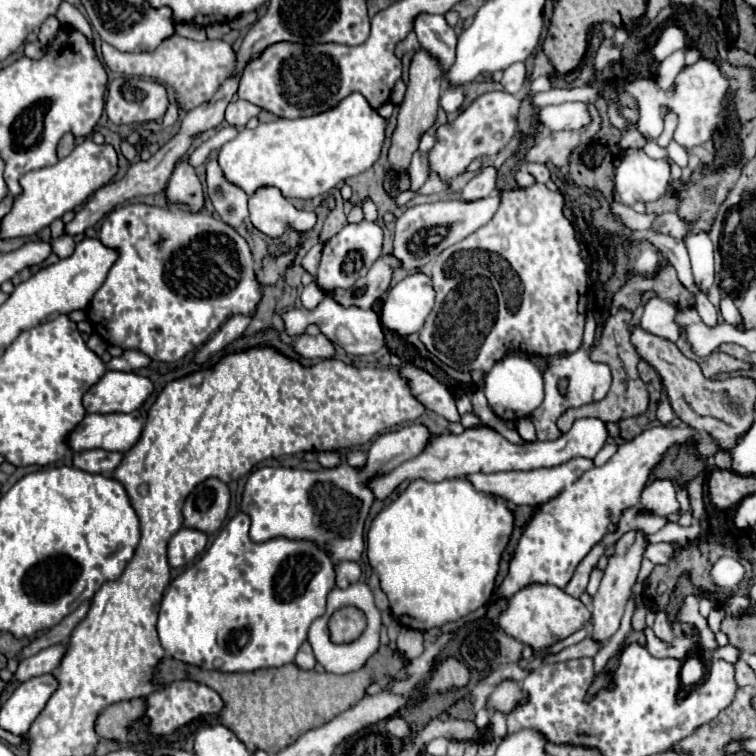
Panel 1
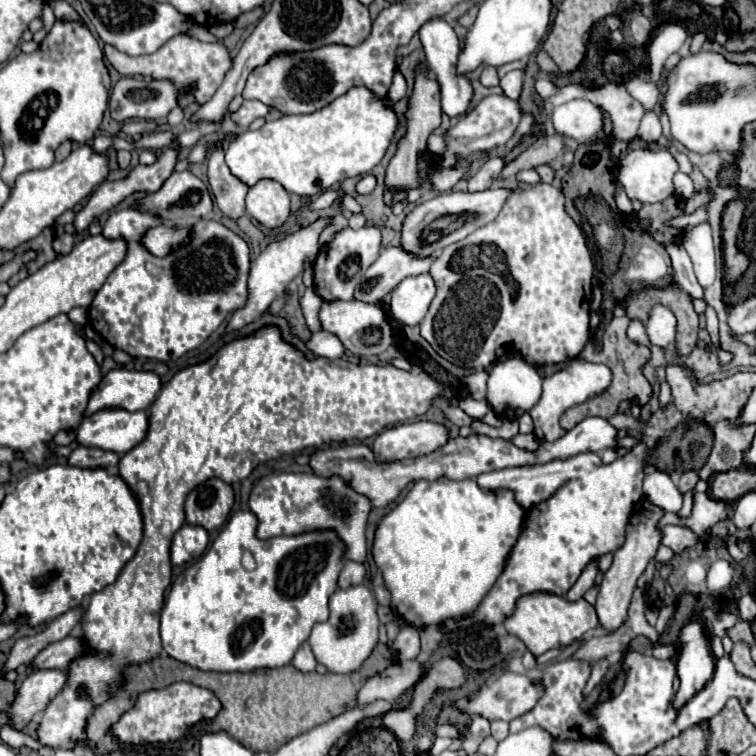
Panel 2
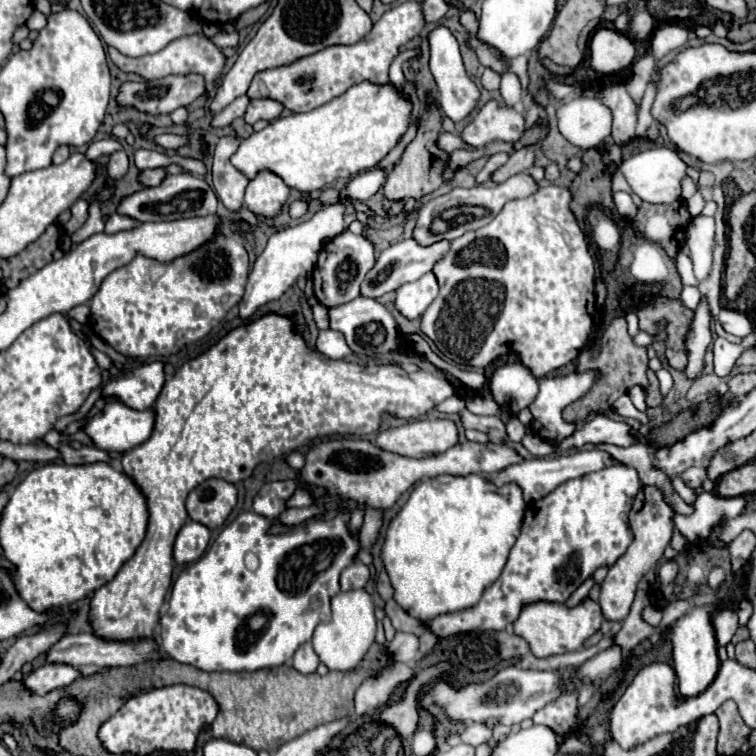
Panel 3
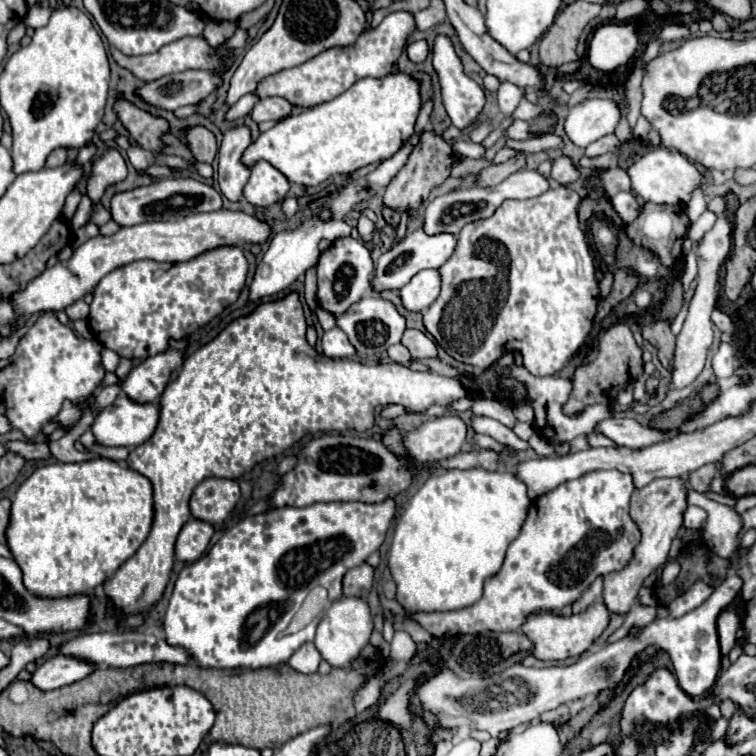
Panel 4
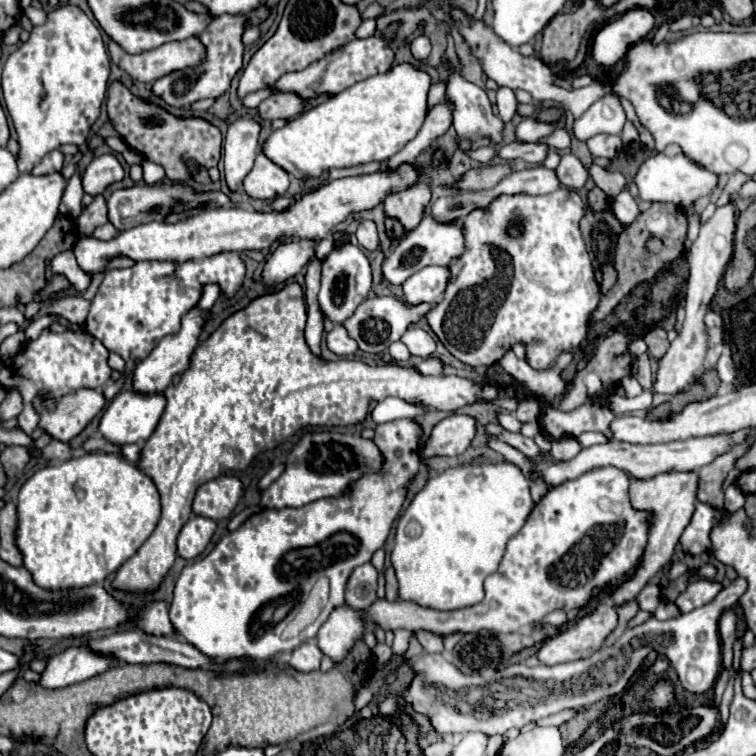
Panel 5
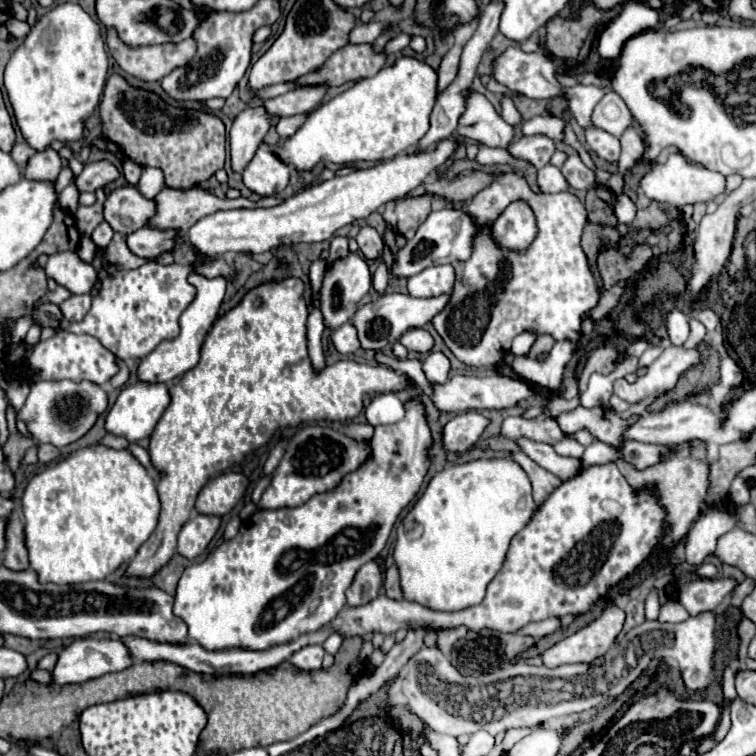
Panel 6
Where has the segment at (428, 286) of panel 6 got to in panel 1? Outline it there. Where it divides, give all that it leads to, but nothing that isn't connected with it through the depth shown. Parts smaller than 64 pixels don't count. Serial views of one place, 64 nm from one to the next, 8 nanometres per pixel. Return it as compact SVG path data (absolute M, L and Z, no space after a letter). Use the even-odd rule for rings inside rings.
M414 272L390 288L382 304L380 322L386 330L408 338L410 334L420 332L432 306L432 280L422 272Z

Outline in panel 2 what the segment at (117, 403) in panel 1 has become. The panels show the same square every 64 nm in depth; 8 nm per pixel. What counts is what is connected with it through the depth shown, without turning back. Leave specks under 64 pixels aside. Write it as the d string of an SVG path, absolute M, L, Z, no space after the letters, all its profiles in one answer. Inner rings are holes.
M126 368L110 370L92 390L86 414L104 408L124 408L128 412L146 410L160 390L160 378L154 372L136 372Z

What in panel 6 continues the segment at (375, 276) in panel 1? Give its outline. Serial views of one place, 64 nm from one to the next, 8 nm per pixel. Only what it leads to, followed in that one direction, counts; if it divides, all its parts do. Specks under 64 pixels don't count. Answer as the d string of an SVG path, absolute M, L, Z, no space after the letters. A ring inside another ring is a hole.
M442 208L436 212L430 212L428 218L420 224L414 238L404 244L404 248L398 250L394 256L394 264L390 268L390 274L394 278L410 278L418 272L422 272L426 266L434 264L452 264L468 260L472 252L472 238L476 234L476 226L472 224L472 218L466 216L462 210L454 208Z

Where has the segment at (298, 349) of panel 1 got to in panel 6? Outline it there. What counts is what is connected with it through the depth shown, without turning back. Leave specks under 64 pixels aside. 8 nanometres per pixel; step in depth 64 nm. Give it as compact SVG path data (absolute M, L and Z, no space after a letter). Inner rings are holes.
M348 322L348 324L342 324L340 328L336 328L330 336L334 348L340 352L340 354L352 354L360 348L360 342L358 342L358 336L356 336L356 328Z

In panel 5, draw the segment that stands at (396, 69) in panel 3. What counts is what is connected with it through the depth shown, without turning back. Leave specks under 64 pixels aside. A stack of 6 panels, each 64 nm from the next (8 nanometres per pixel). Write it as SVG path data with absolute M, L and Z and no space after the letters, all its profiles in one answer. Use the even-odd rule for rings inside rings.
M426 36L414 38L412 44L410 44L410 52L412 52L412 56L414 56L416 60L420 60L420 62L426 60L428 54L430 54L430 40L428 40Z

